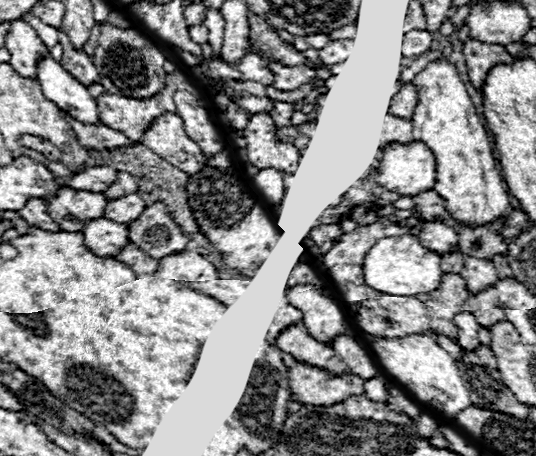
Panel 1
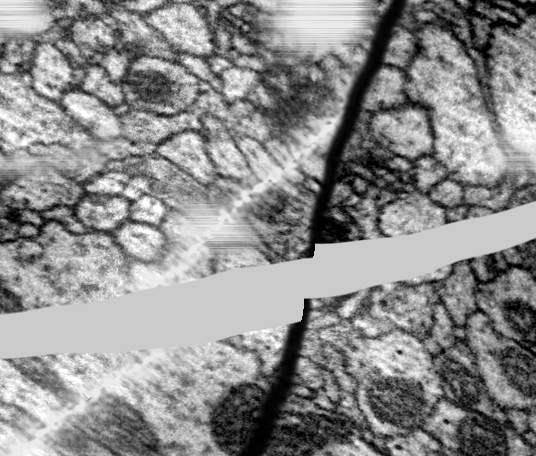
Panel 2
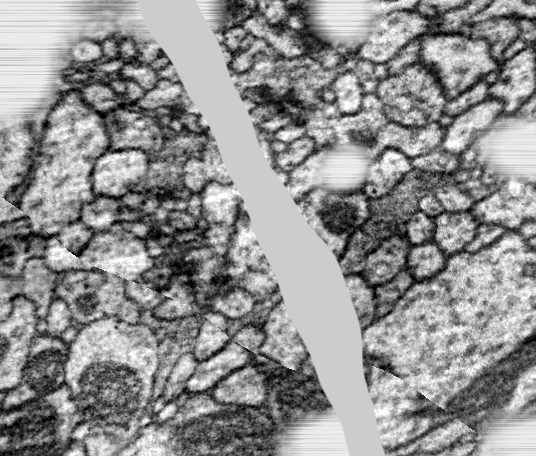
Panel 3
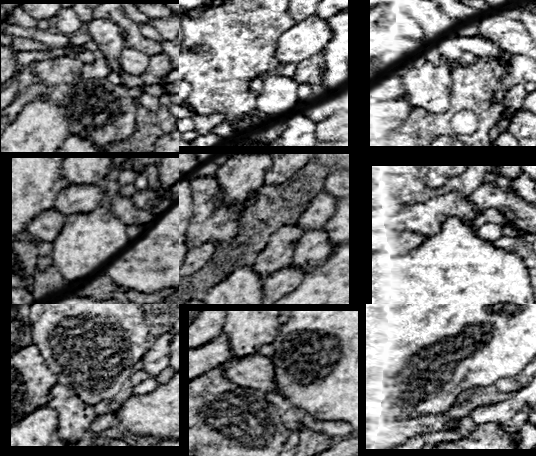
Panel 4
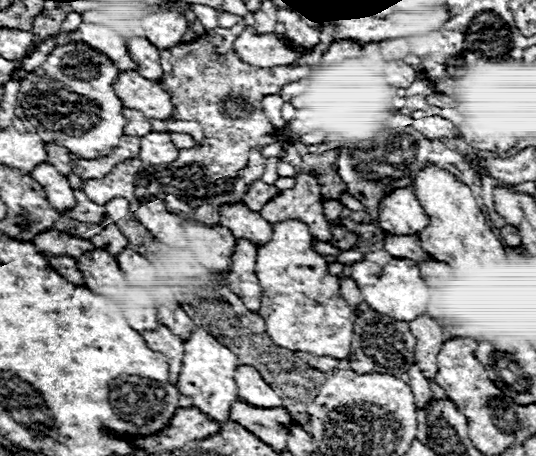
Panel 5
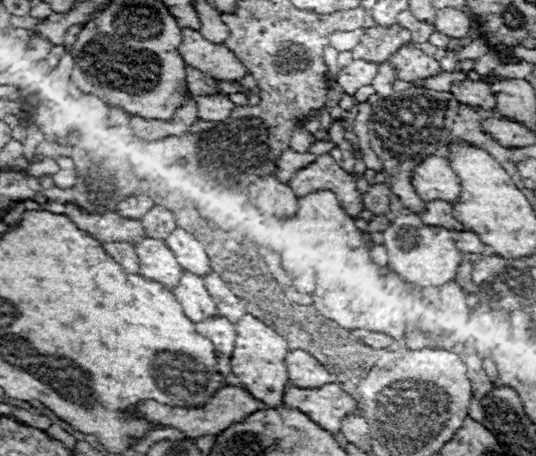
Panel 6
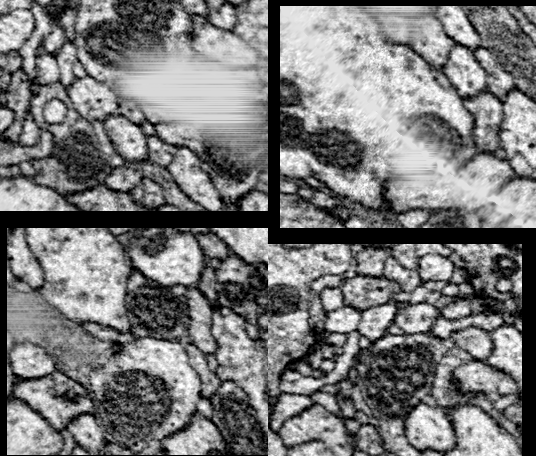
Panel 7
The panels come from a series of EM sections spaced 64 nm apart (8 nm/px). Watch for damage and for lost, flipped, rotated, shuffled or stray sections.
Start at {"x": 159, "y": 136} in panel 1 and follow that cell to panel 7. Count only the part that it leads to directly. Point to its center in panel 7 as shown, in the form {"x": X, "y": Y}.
{"x": 186, "y": 169}

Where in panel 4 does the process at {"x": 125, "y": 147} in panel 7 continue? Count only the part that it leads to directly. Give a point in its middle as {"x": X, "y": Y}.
{"x": 386, "y": 115}

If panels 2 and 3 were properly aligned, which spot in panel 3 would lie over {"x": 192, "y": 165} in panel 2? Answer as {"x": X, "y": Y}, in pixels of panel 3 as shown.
{"x": 383, "y": 176}

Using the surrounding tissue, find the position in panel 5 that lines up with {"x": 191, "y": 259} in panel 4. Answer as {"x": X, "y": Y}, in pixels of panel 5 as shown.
{"x": 251, "y": 316}

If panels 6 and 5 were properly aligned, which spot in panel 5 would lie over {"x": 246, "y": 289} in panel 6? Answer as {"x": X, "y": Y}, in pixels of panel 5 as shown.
{"x": 199, "y": 312}

